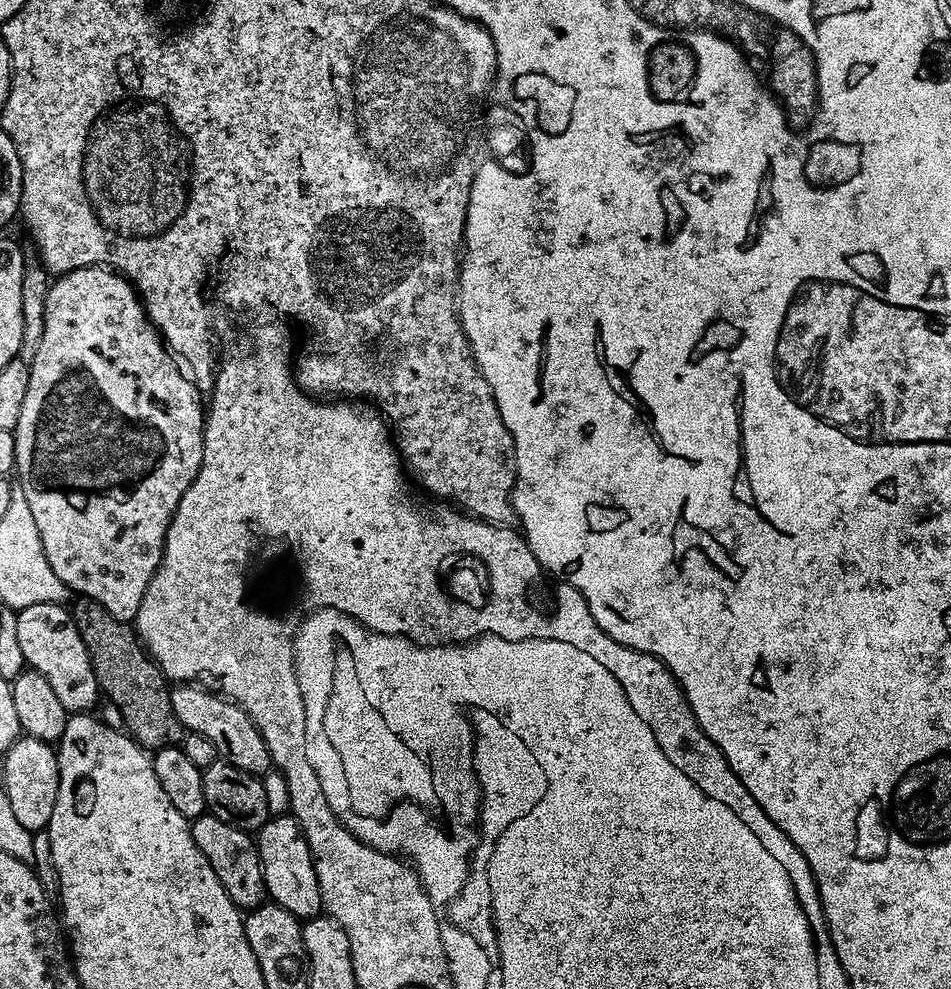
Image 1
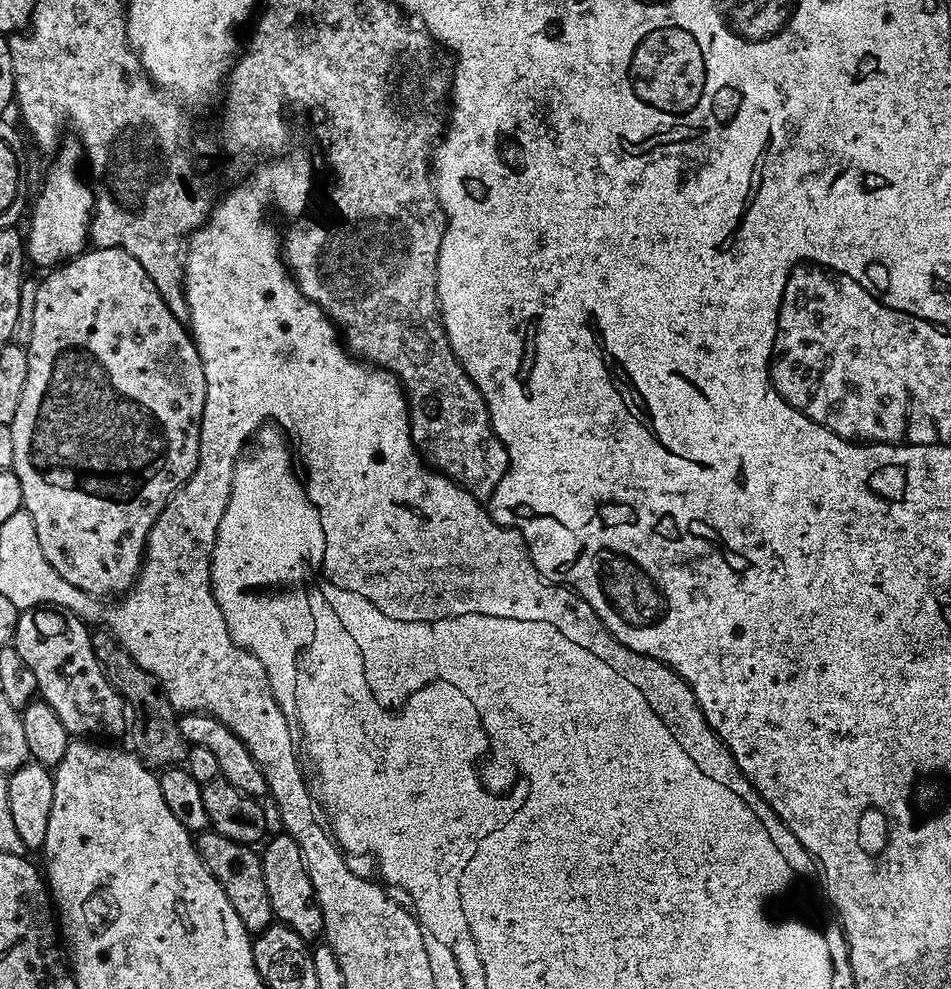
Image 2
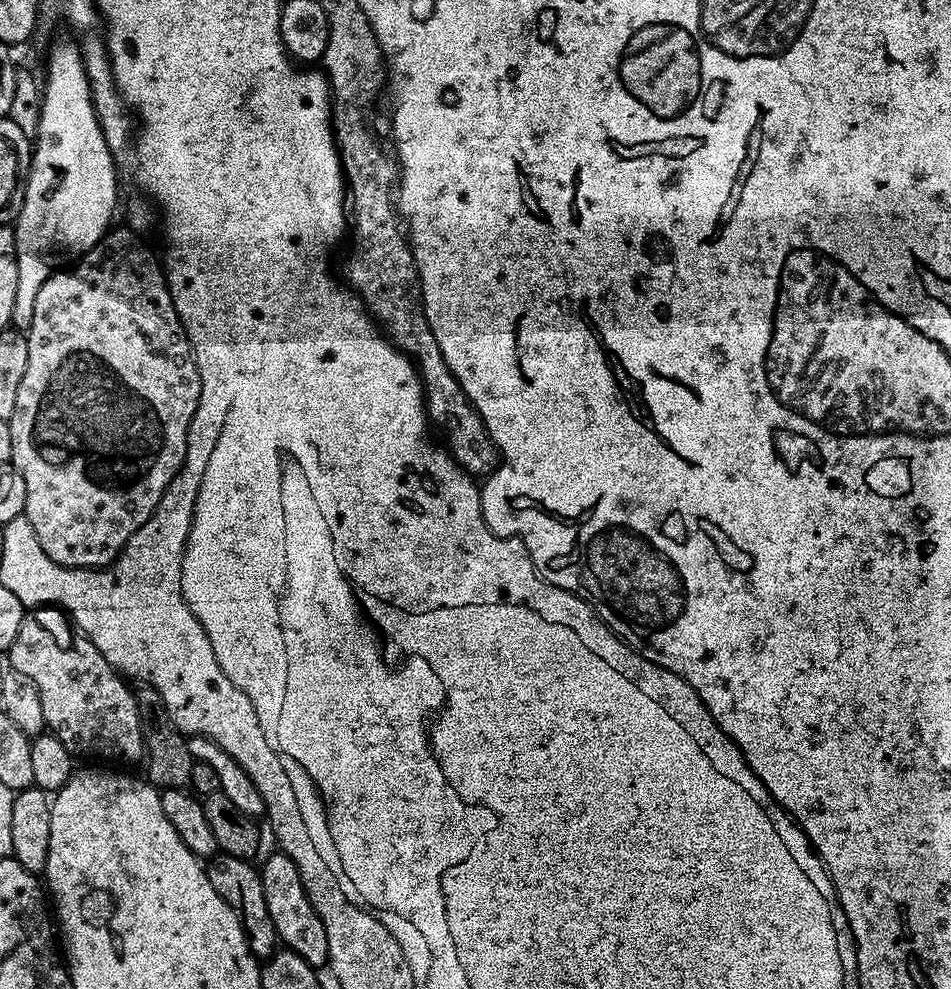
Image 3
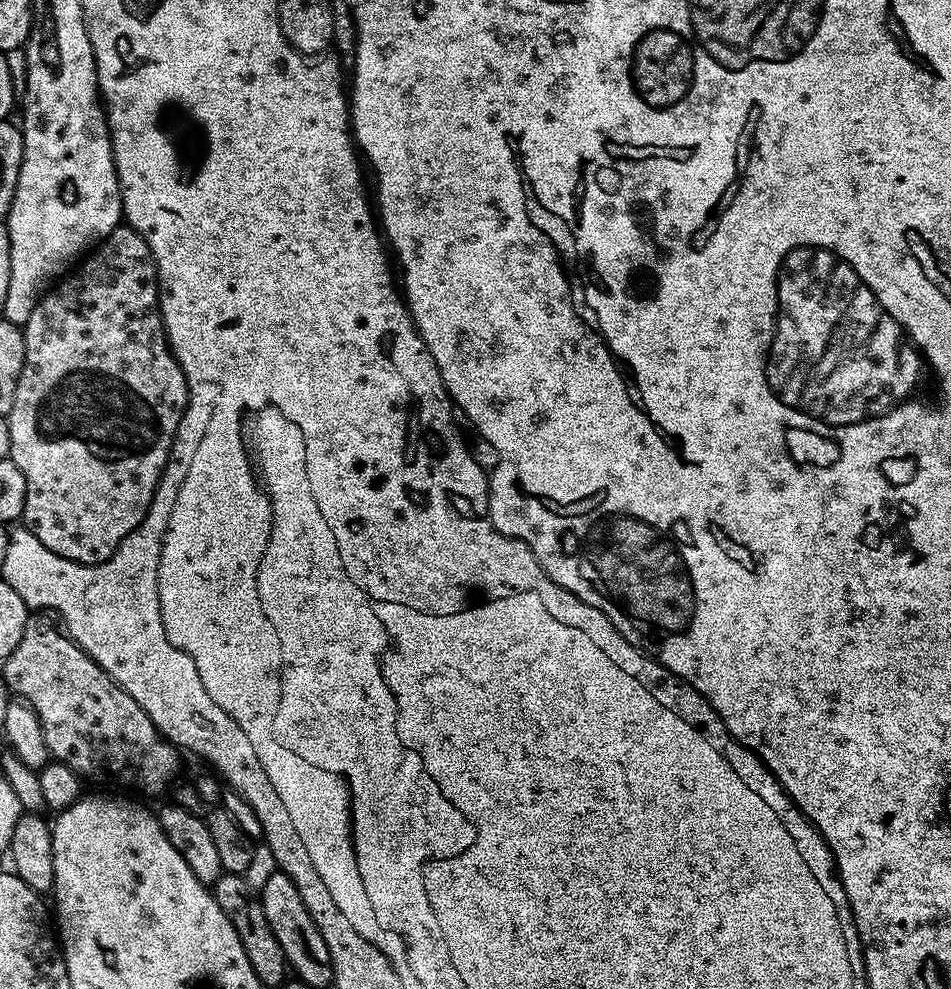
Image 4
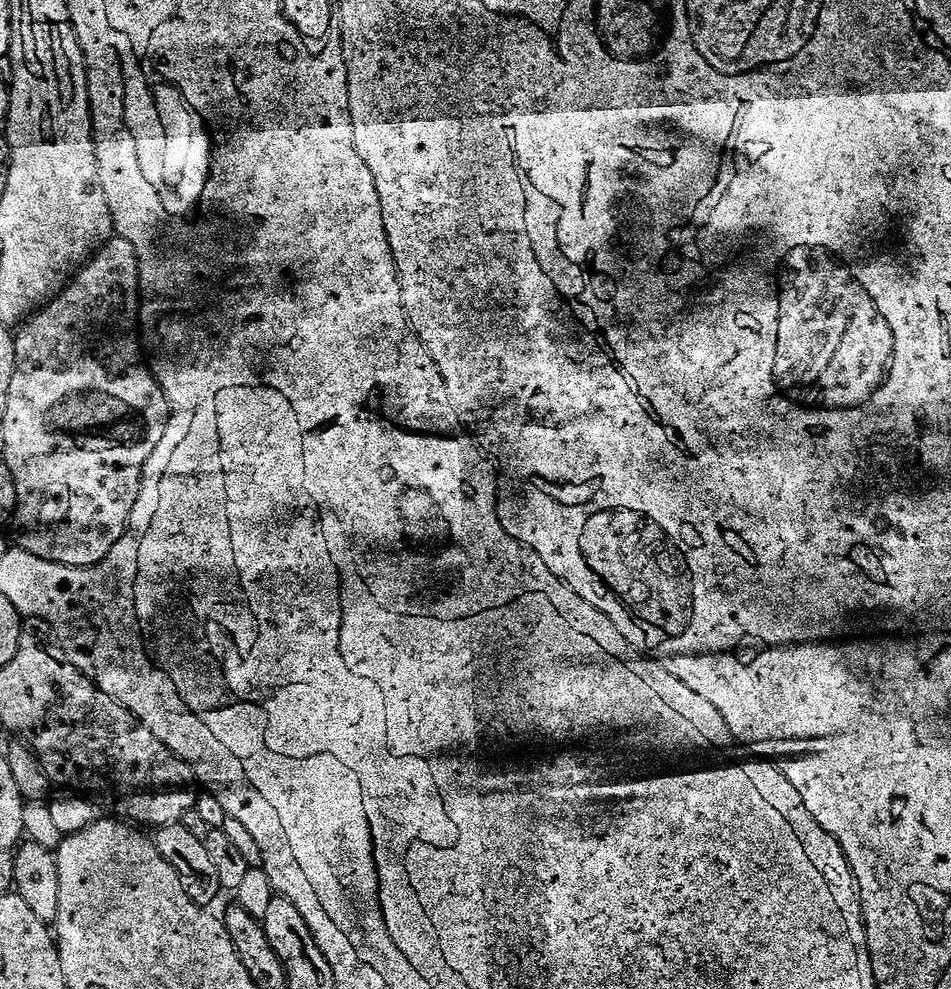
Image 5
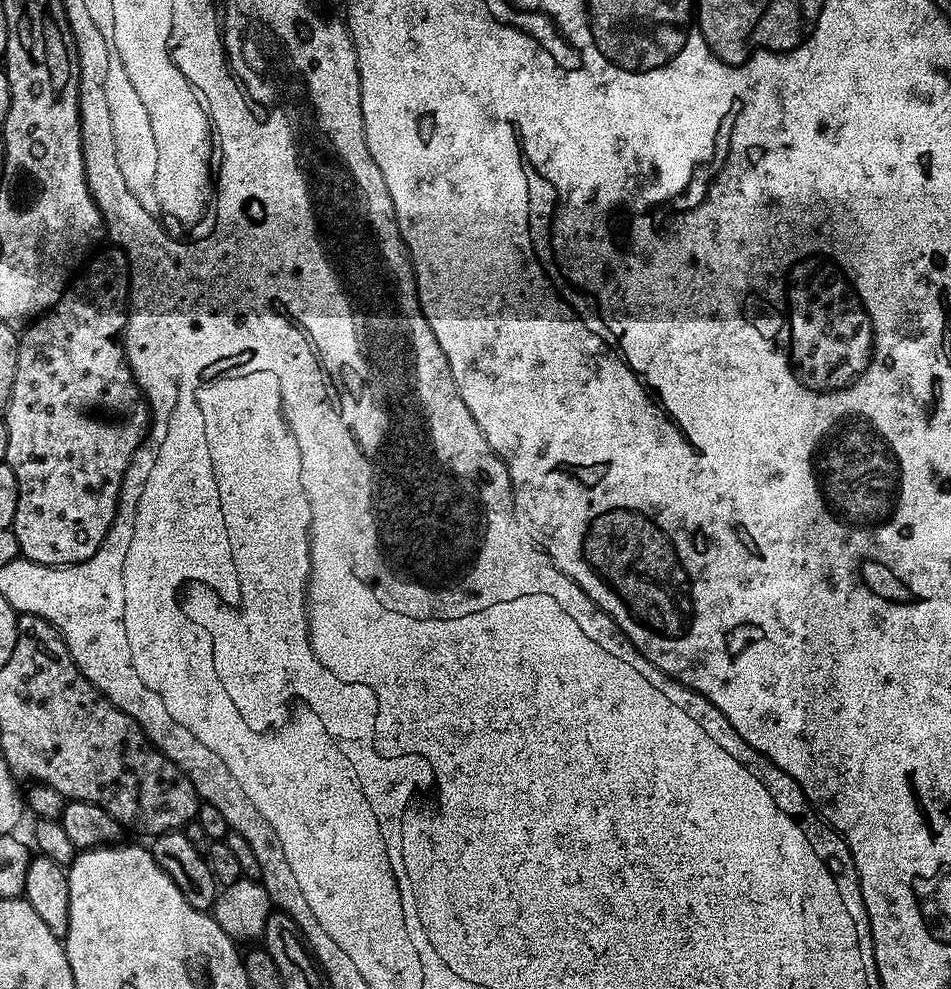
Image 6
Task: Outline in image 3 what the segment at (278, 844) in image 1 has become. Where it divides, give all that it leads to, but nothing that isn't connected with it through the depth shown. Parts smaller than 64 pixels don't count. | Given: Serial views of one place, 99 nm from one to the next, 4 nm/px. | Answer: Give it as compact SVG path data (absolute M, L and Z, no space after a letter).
M276 850L259 869L262 878L262 890L266 894L266 910L270 910L270 918L274 921L279 943L294 954L302 954L311 968L320 970L328 964L328 943L326 942L326 926L322 926L322 918L314 910L306 890L302 886L302 878L298 874L298 866L286 853Z

